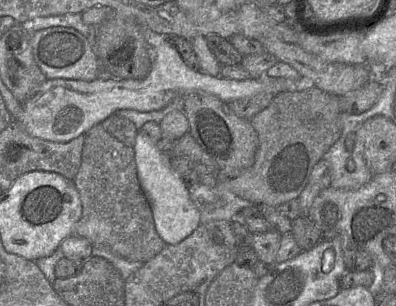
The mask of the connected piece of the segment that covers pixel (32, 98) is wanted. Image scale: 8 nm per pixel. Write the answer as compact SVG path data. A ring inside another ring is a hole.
M169 38L159 40L155 48L155 60L149 74L140 80L115 80L110 77L98 77L93 81L70 79L47 79L39 85L23 103L22 111L16 121L31 136L56 142L69 142L84 135L94 125L101 124L117 110L130 109L150 112L167 106L174 99L191 91L210 93L225 103L250 98L260 93L278 95L283 92L301 91L311 87L303 78L264 77L237 81L220 76L210 76L190 69Z

